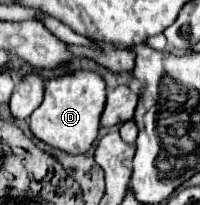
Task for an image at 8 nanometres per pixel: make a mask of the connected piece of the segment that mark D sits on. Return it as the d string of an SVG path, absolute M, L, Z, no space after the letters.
M79 70L67 76L51 78L45 82L45 98L41 106L29 116L31 134L67 154L85 154L97 140L99 118L105 106L105 82L99 74Z

